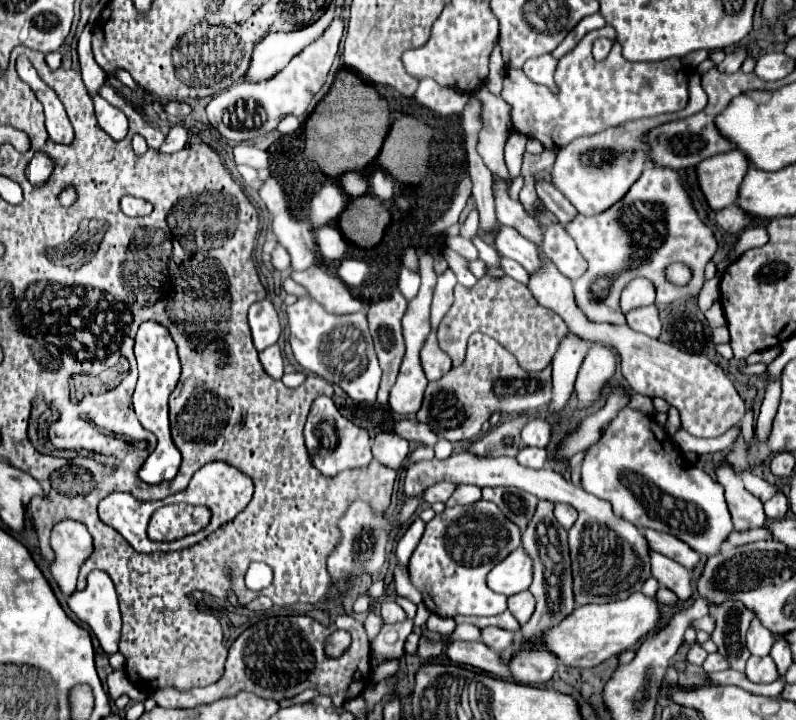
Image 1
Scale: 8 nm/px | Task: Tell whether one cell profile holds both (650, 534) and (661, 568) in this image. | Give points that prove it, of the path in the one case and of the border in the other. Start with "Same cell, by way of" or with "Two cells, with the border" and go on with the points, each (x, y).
Two cells, with the border (650, 550), (657, 551), (673, 559), (682, 567), (688, 569), (688, 571), (692, 571)

